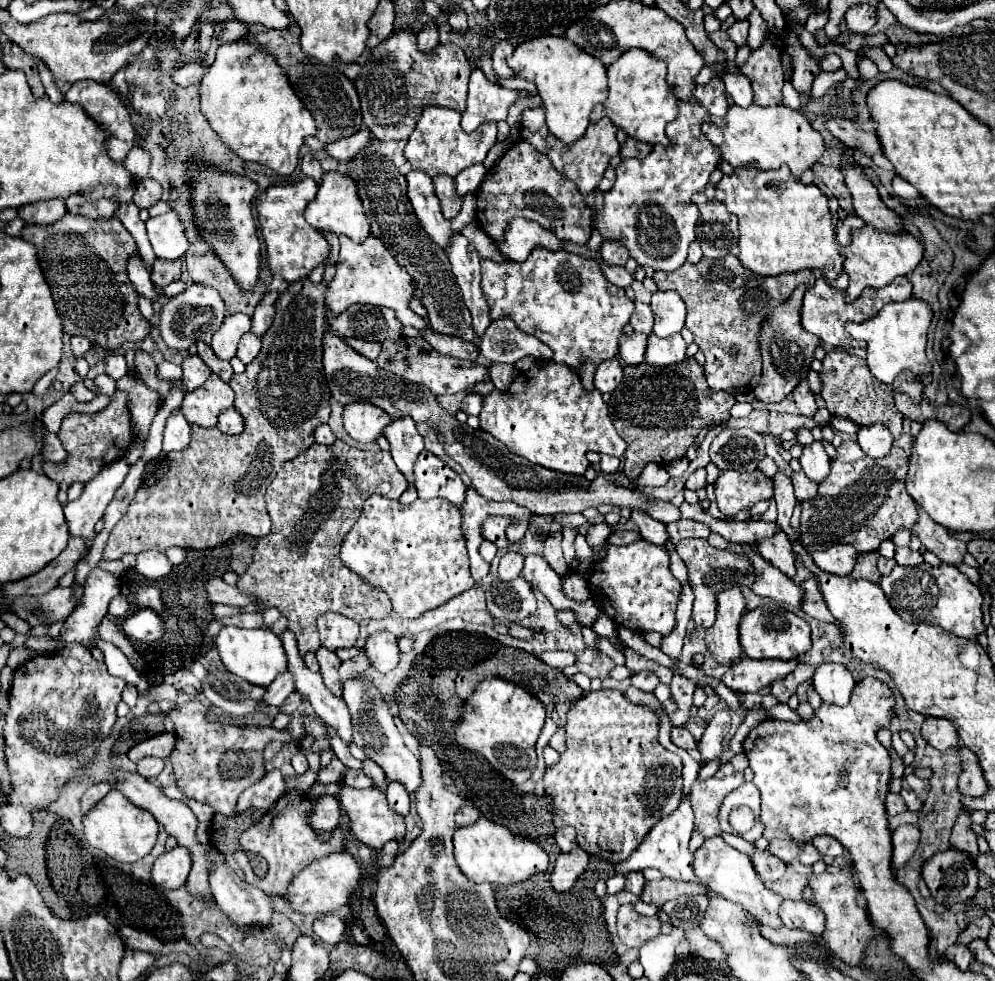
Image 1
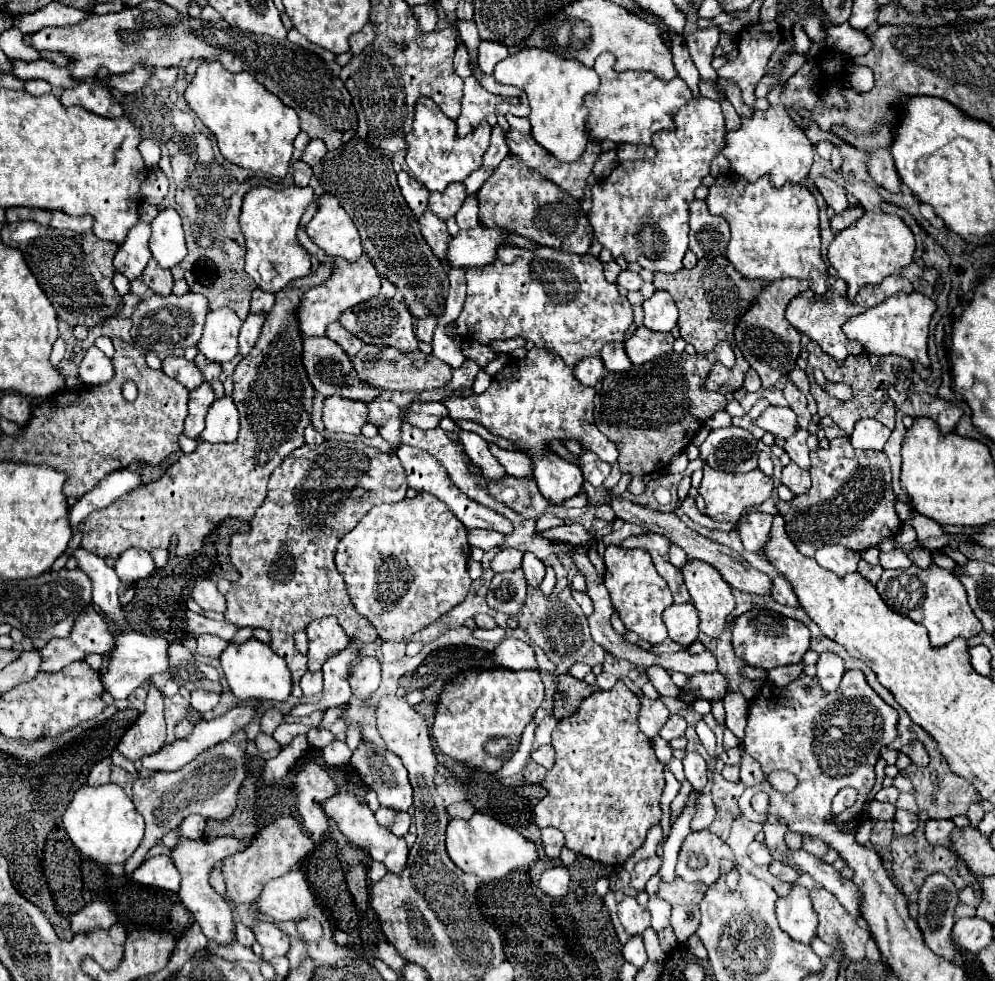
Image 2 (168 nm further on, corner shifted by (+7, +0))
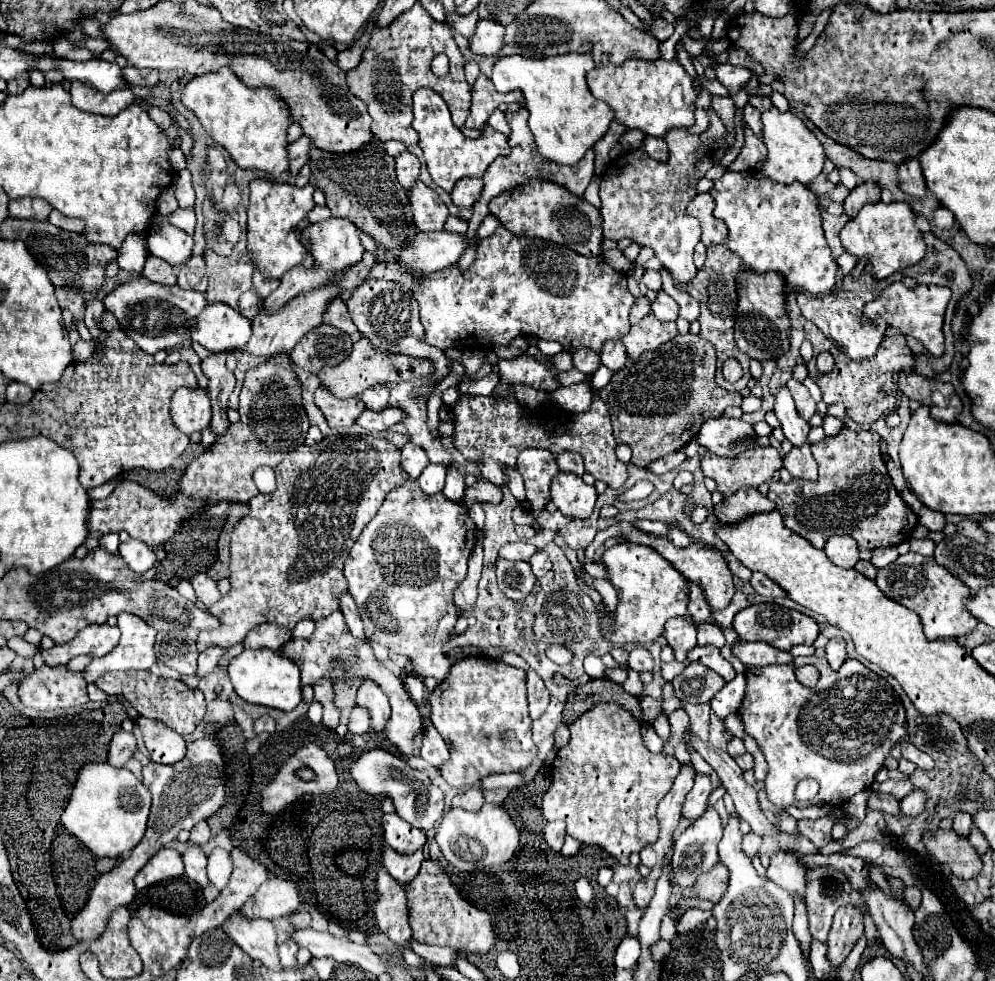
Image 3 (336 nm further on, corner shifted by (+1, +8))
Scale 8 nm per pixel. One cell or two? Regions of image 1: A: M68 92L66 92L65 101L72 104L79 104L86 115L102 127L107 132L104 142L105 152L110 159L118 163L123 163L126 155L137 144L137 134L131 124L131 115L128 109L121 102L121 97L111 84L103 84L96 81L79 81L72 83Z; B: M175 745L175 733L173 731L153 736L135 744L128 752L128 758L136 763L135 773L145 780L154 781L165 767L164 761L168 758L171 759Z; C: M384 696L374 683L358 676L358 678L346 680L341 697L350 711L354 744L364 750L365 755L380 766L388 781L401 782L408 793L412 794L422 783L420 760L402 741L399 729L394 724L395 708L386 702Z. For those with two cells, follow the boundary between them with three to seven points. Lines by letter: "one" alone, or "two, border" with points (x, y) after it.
A: one
B: two, border (163, 761), (160, 758), (148, 756), (143, 757), (136, 763)
C: one

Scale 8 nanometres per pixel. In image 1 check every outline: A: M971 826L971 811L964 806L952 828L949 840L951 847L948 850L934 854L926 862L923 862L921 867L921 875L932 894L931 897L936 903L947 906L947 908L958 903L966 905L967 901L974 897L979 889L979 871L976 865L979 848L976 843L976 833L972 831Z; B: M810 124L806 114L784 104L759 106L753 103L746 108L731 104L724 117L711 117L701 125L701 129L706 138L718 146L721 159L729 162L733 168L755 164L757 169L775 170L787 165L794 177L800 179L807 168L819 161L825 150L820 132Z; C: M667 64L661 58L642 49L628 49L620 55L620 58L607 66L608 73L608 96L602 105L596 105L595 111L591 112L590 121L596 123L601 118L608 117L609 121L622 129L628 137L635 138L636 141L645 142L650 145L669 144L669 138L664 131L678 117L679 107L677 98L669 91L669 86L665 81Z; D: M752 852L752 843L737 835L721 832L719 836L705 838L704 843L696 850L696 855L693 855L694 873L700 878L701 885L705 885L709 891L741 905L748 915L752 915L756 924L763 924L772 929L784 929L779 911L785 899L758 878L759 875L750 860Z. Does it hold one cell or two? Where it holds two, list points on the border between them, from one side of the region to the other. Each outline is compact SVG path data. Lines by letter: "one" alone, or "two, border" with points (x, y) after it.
A: two, border (951, 847), (967, 853), (975, 862)
B: one
C: one
D: two, border (719, 836), (734, 847), (749, 857)

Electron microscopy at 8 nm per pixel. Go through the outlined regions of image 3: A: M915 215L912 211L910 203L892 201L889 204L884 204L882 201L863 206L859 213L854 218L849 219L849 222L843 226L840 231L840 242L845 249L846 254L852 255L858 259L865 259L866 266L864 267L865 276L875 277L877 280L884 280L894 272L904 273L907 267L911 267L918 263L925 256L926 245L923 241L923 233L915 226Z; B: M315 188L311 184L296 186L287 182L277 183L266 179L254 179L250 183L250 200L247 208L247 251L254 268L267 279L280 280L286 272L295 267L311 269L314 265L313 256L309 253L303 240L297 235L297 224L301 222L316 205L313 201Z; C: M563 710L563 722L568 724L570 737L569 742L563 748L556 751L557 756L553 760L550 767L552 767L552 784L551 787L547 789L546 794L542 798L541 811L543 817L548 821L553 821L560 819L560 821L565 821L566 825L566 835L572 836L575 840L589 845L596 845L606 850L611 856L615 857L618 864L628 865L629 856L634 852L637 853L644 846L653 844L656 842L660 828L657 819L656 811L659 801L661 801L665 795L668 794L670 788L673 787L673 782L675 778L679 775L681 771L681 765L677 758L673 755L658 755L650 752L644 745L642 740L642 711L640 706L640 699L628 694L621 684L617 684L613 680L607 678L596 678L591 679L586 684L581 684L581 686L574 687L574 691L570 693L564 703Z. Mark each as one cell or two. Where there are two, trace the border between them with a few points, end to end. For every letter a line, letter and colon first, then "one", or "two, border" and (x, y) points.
A: one
B: one
C: two, border (640, 720), (623, 706), (613, 701), (601, 701), (578, 715), (568, 725)

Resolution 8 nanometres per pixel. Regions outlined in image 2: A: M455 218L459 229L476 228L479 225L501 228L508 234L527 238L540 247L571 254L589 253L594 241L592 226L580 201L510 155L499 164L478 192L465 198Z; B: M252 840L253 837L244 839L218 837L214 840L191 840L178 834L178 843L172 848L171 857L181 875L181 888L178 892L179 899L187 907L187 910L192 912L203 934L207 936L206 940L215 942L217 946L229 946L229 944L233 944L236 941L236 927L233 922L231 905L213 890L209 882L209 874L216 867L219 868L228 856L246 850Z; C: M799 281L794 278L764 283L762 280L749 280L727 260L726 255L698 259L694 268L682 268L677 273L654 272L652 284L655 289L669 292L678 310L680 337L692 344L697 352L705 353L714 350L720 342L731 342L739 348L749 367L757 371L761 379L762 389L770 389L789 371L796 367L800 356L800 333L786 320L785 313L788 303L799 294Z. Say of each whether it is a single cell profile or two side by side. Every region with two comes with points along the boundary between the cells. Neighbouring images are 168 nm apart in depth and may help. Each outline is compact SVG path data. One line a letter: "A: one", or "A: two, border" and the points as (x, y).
A: two, border (476, 193), (478, 209), (480, 224)
B: one
C: two, border (765, 284), (749, 308), (738, 320), (733, 331), (734, 344)

